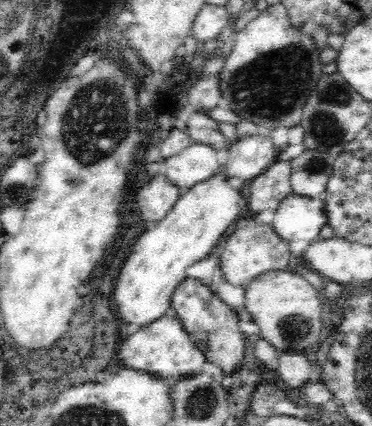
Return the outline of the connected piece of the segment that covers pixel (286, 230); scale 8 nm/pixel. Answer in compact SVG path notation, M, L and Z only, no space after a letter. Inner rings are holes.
M293 192L281 201L271 224L286 242L299 240L311 243L318 239L324 225L328 224L324 199Z

